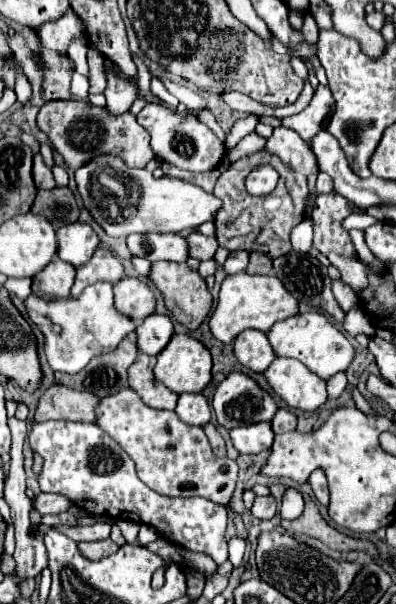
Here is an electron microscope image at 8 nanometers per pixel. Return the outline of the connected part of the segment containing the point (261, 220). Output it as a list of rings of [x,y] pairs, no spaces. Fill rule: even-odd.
[[[252,154],[248,158],[240,158],[234,162],[228,170],[224,170],[216,182],[214,194],[224,202],[220,214],[216,216],[216,240],[222,248],[228,250],[248,250],[248,252],[262,252],[268,258],[276,258],[280,254],[288,254],[292,250],[290,244],[290,230],[304,220],[304,206],[306,206],[306,178],[296,176],[294,170],[288,170],[282,162],[276,162],[276,158],[268,158],[268,154]],[[260,164],[272,164],[280,178],[278,186],[270,196],[252,196],[246,192],[244,180],[246,174],[258,168]],[[242,174],[242,176],[238,176]],[[268,202],[278,202],[278,206],[270,206]]]

